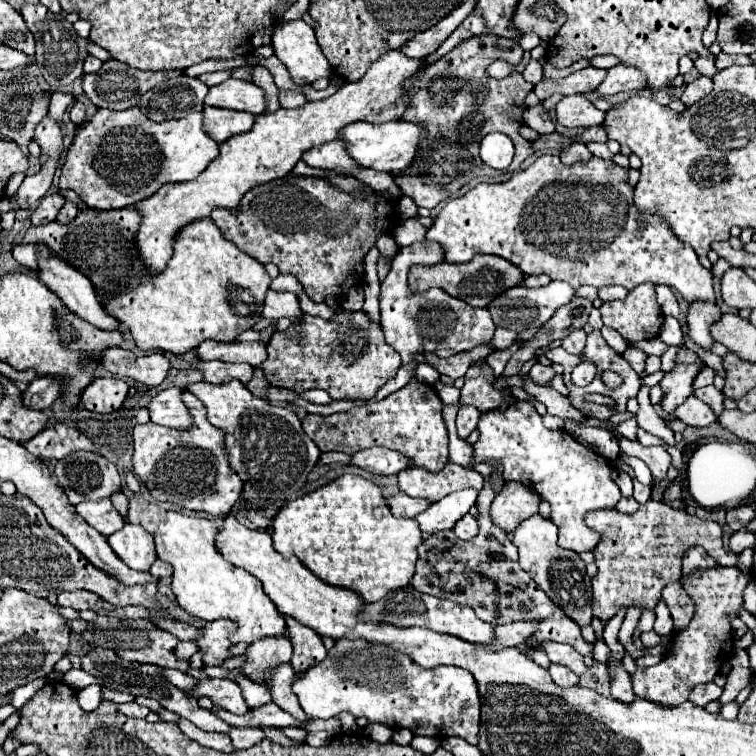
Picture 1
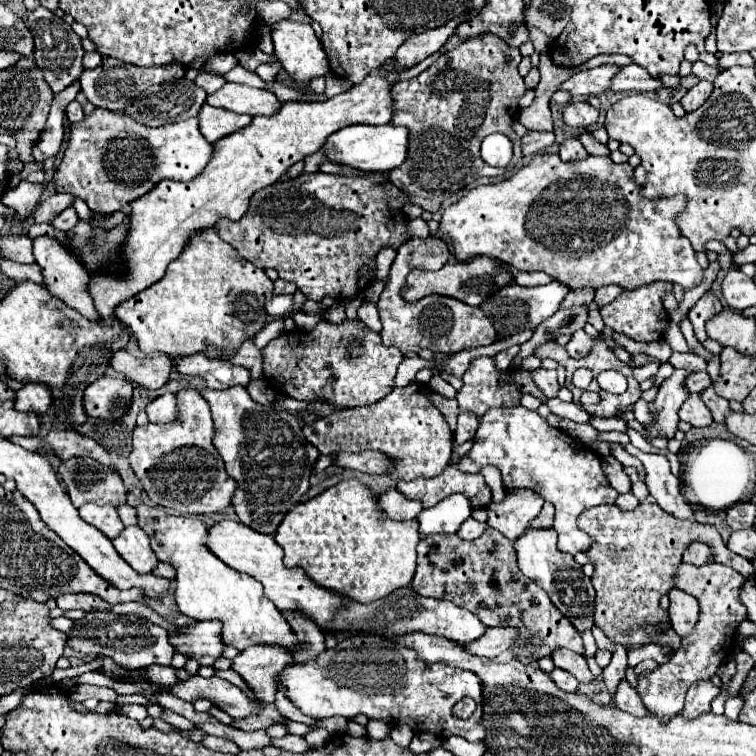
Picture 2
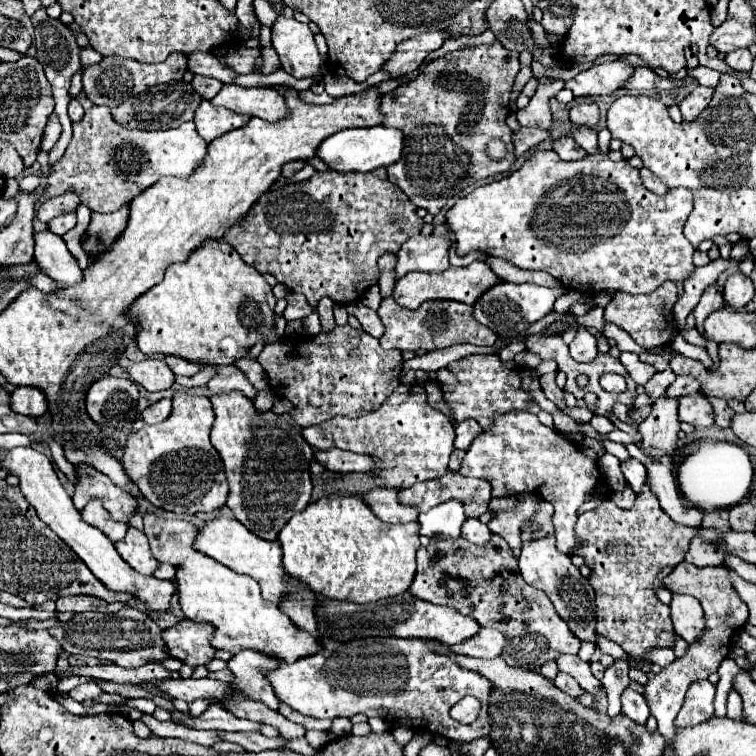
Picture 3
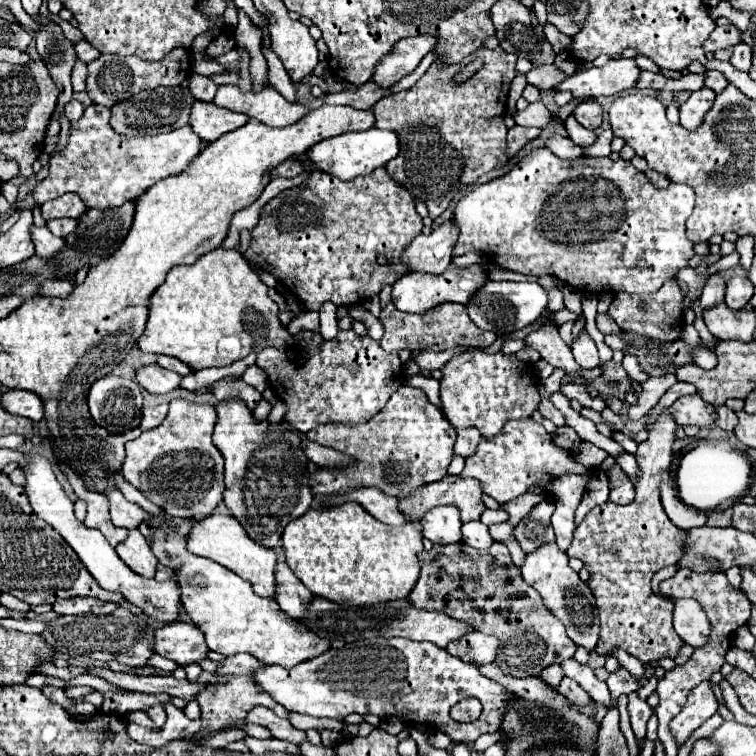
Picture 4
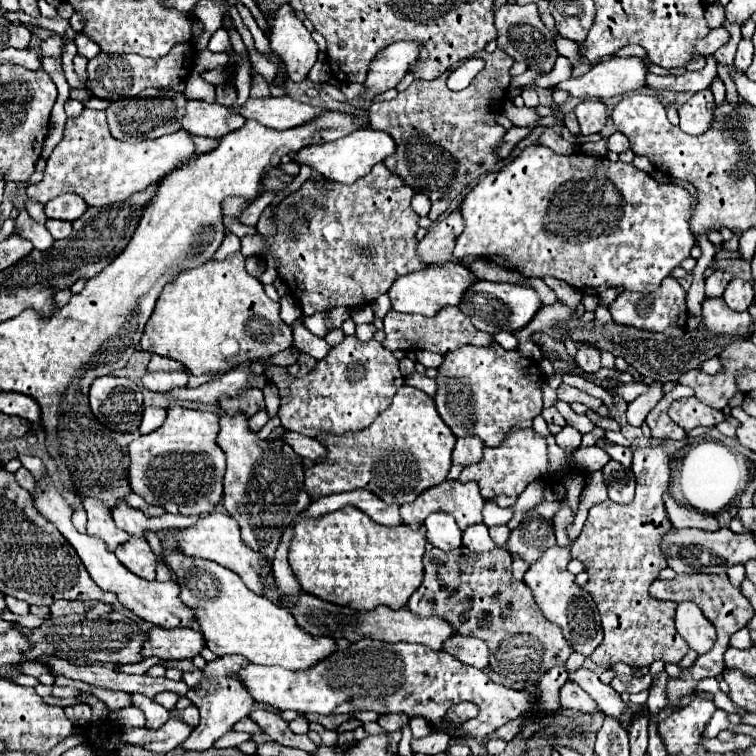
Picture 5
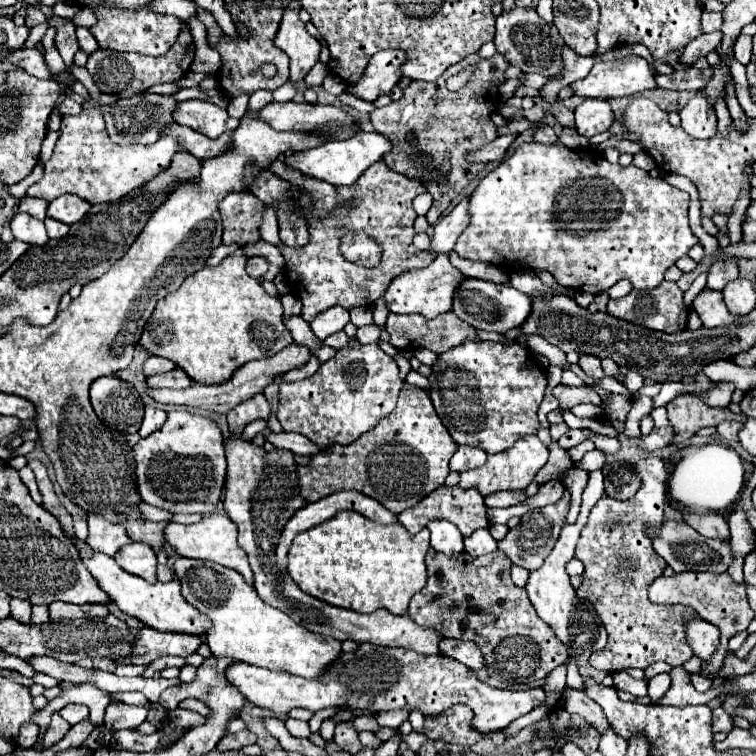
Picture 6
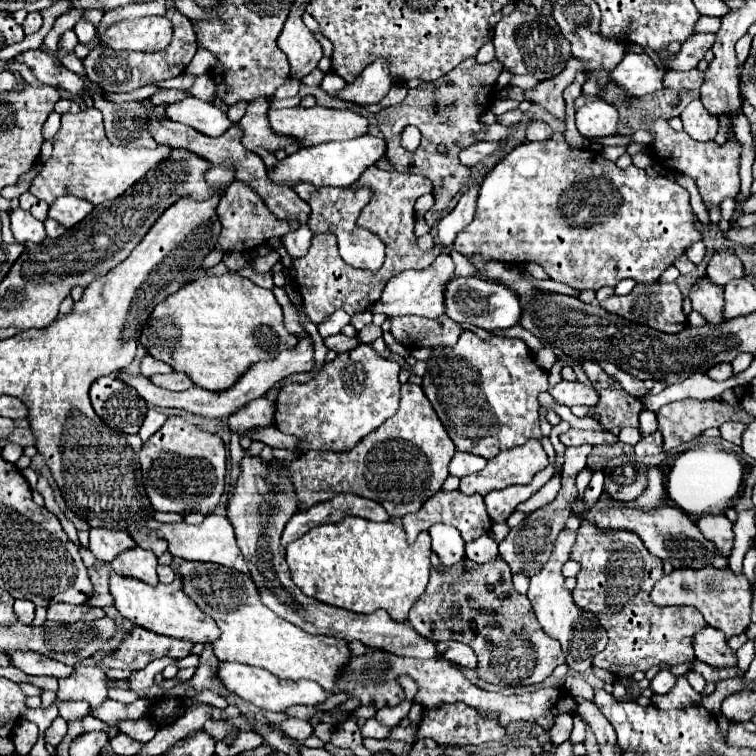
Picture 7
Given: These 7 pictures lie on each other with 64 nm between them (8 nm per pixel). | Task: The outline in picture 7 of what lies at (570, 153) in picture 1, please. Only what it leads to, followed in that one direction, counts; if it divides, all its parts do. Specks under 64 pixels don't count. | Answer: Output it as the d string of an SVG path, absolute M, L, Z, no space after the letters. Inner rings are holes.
M530 120L526 126L526 138L532 140L546 140L552 136L552 128L540 120Z

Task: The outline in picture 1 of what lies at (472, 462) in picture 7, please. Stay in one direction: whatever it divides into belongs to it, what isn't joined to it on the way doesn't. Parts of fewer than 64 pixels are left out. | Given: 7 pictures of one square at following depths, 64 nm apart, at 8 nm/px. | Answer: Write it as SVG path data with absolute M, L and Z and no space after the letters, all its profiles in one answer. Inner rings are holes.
M460 406L460 410L458 410L458 420L456 420L458 438L466 440L466 438L476 430L478 418L480 418L480 412L478 412L474 406Z

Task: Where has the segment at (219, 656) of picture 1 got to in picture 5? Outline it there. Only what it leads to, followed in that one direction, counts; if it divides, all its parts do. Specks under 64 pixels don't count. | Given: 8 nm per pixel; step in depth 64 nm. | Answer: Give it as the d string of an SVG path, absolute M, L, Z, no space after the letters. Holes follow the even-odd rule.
M150 628L148 640L144 642L142 656L156 656L160 660L182 660L194 658L204 648L204 636L192 628Z

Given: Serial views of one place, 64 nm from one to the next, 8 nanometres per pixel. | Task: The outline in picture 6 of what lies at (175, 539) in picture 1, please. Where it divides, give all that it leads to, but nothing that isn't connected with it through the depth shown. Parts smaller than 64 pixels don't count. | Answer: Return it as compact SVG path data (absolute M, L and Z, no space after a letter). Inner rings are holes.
M178 558L174 562L174 572L182 582L184 598L214 624L206 634L206 644L216 658L230 658L234 662L246 662L312 680L322 676L324 668L328 668L328 664L342 652L340 640L312 634L288 614L264 604L254 586L250 586L236 570L206 560Z

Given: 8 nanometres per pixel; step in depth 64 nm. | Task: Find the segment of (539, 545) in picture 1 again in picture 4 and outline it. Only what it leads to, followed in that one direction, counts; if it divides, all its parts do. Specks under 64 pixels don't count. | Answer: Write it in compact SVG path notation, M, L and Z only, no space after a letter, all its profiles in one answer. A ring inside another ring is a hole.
M544 544L536 552L526 556L522 566L522 578L542 596L544 606L566 626L568 638L576 644L586 648L588 652L594 650L600 634L600 620L596 612L596 602L586 584L578 578L578 574L568 566L568 556L560 552L556 544Z

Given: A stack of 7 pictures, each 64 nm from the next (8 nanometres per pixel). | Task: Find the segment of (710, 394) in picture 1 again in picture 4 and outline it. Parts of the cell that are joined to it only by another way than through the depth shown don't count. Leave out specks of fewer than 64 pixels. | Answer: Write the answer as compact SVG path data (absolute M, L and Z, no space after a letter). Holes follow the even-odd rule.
M718 406L718 408L716 408L716 412L718 412L716 426L718 426L718 428L722 428L722 430L726 430L726 432L732 432L732 430L736 428L736 424L738 424L736 414L734 414L730 408L726 408L726 406Z

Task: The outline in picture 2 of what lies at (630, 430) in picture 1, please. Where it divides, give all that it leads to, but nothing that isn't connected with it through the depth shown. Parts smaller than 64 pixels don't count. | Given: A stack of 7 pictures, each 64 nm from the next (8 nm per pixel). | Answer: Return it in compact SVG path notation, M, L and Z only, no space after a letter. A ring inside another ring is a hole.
M594 416L589 423L600 432L610 432L610 430L618 430L618 432L626 432L626 422L622 418L598 418Z

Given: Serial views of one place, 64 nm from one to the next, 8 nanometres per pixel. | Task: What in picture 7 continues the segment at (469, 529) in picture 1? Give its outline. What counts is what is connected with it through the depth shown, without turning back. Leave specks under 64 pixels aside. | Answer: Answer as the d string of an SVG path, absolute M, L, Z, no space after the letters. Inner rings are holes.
M480 536L474 542L466 544L466 558L476 564L486 564L498 556L498 544L490 536Z

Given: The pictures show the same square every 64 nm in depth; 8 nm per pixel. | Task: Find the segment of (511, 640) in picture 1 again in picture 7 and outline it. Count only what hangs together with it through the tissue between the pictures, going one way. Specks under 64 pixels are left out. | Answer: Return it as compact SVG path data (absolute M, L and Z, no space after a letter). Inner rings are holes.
M438 642L436 644L438 656L462 666L462 668L476 668L476 654L470 646L464 646L460 642Z

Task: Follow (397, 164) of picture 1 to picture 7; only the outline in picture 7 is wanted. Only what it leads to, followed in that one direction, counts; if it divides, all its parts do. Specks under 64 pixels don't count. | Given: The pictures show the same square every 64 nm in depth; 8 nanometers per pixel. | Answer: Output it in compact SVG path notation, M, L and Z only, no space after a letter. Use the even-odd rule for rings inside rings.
M364 134L360 138L352 138L352 140L344 140L344 142L324 142L318 146L310 146L310 148L300 148L296 154L286 156L284 160L276 162L276 166L272 166L268 170L268 178L274 184L280 186L294 186L296 182L306 182L312 184L316 188L322 186L352 186L362 172L376 164L382 156L386 154L386 144L384 140L372 136L372 134Z

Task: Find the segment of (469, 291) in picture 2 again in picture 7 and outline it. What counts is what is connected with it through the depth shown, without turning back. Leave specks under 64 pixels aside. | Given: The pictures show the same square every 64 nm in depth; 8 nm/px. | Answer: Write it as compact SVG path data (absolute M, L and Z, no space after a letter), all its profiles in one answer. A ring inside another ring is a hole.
M440 254L428 270L420 270L420 272L408 270L408 272L394 276L386 284L382 298L376 304L372 304L368 310L372 314L376 314L376 312L386 314L390 318L392 316L406 316L406 314L436 318L436 316L444 314L444 288L450 278L454 278L454 260L448 254Z

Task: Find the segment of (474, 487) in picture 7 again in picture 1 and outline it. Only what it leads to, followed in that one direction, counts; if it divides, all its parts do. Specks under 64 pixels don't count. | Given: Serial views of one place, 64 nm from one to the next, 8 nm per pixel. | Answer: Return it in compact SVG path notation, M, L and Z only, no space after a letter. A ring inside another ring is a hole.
M516 402L504 412L490 410L480 416L480 438L474 444L472 464L482 460L496 460L504 468L504 480L514 480L524 486L530 484L542 500L552 506L552 522L560 530L558 544L566 550L586 552L600 542L600 534L586 528L584 514L594 508L614 506L621 492L610 478L610 462L592 448L576 442L564 430L548 430L542 424L542 416L528 402Z

